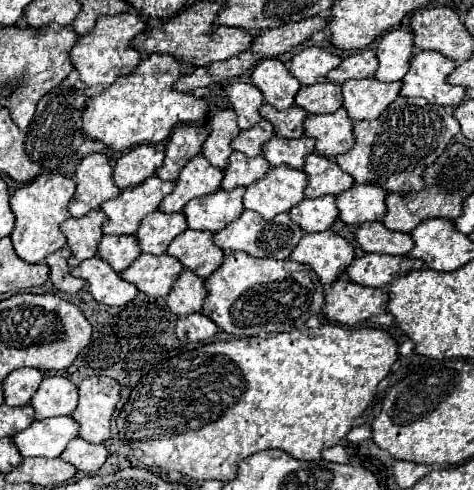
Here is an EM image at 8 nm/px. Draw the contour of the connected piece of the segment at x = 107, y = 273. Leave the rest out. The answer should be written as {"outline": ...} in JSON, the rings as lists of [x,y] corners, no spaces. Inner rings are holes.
{"outline":[[[98,256],[84,260],[76,268],[70,268],[70,274],[86,280],[92,298],[108,306],[124,306],[138,294],[138,290],[132,288],[130,282],[122,280],[120,274],[116,274],[112,266]]]}

